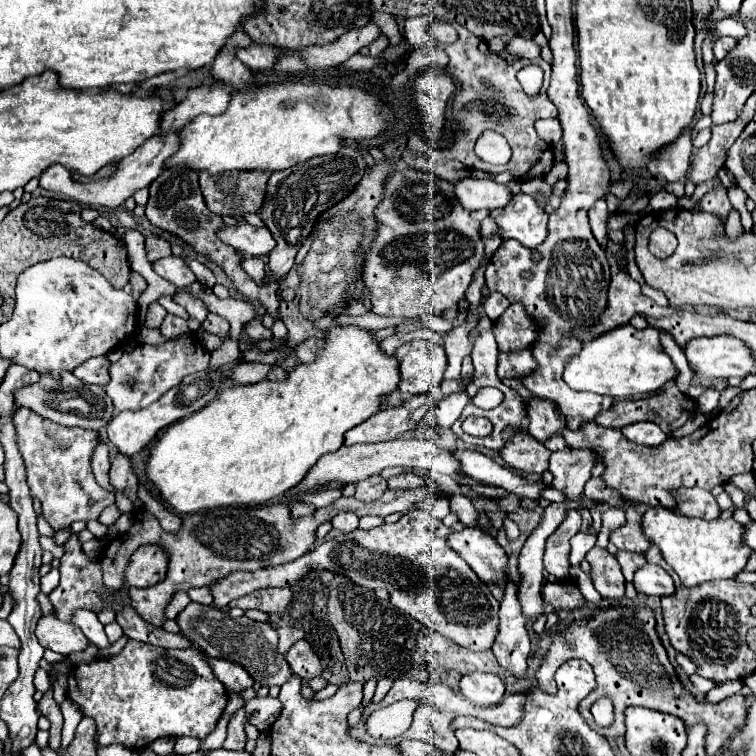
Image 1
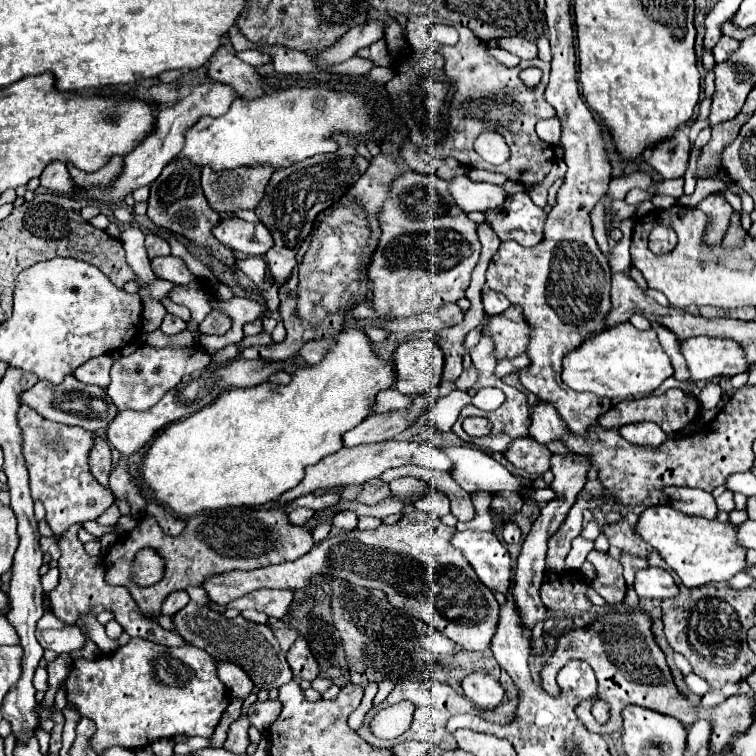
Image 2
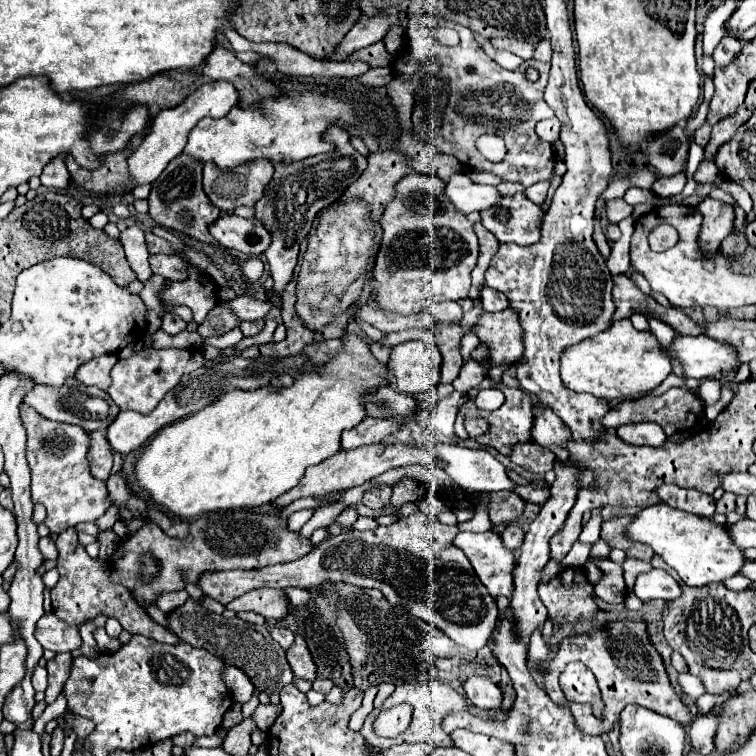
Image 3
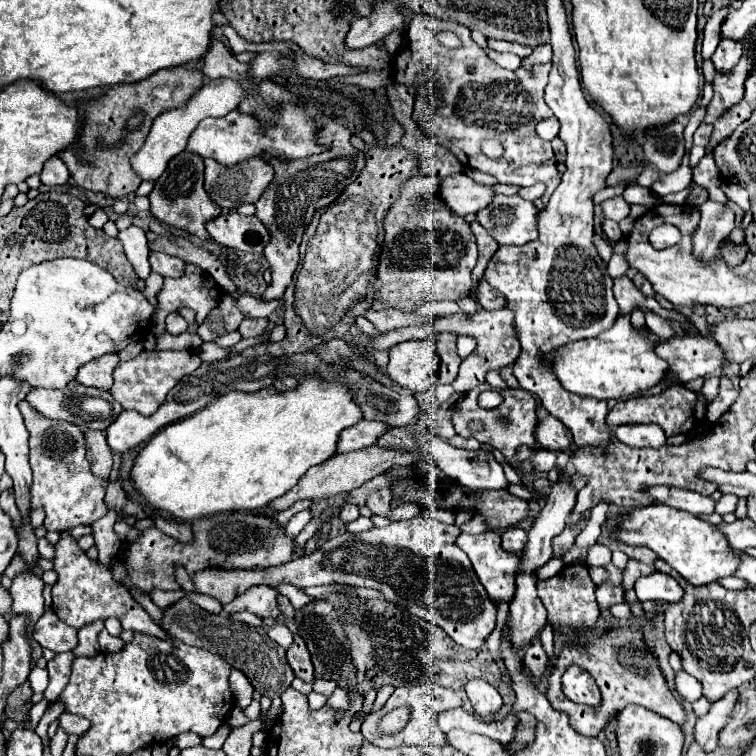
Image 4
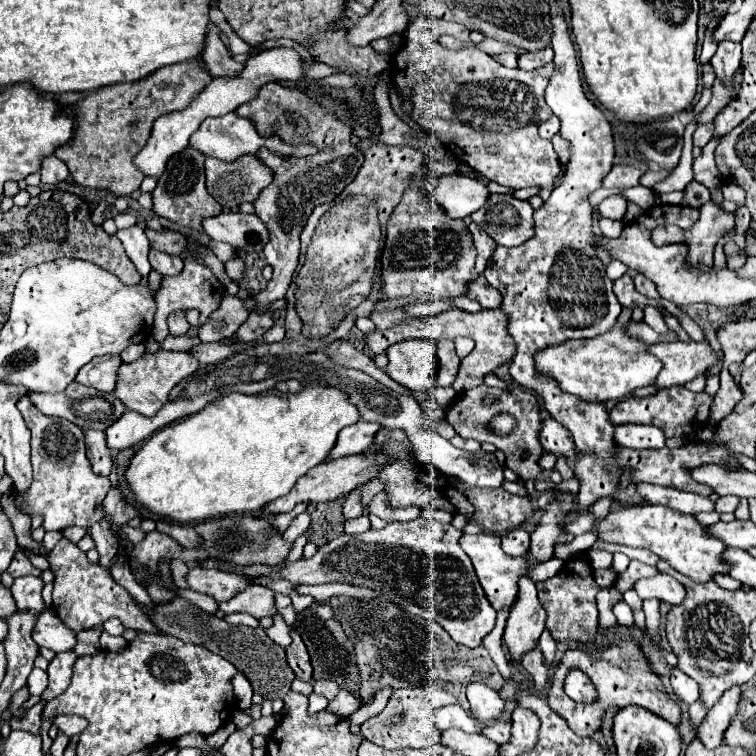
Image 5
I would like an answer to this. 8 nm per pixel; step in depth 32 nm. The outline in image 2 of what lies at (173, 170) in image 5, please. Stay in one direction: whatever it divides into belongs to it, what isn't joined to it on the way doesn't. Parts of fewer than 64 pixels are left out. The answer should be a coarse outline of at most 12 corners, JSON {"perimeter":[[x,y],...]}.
{"perimeter":[[172,160],[150,184],[156,226],[208,246],[234,266],[212,236],[220,214],[208,206],[200,166]]}

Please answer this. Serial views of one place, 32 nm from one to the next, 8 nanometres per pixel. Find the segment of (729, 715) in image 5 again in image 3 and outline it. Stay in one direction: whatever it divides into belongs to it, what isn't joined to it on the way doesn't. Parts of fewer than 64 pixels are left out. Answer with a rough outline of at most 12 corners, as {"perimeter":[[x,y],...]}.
{"perimeter":[[724,704],[698,716],[690,730],[692,746],[714,752],[714,734]]}

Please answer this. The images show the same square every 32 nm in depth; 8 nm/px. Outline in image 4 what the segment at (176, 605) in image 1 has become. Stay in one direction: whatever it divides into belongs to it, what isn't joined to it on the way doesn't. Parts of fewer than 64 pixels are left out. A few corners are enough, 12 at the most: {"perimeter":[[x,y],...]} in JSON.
{"perimeter":[[152,590],[152,602],[166,608],[178,602],[184,592]]}

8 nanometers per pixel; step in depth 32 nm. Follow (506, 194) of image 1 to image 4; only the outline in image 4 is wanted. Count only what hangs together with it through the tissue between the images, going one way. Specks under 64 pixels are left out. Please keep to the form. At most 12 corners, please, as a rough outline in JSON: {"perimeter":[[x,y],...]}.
{"perimeter":[[466,174],[440,180],[440,200],[454,216],[492,202],[492,188]]}

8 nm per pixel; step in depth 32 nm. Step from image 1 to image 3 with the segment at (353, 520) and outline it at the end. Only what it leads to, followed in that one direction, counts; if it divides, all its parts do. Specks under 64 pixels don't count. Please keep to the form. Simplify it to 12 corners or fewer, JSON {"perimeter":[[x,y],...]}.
{"perimeter":[[344,508],[336,522],[350,528],[358,518],[356,508]]}

